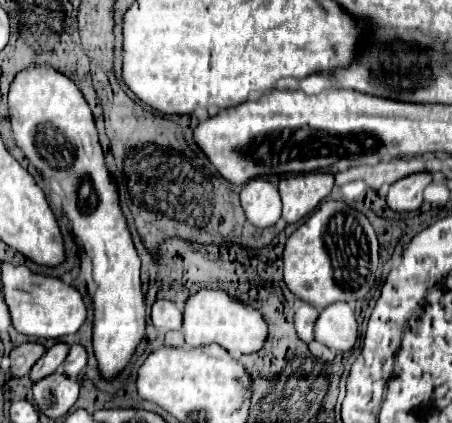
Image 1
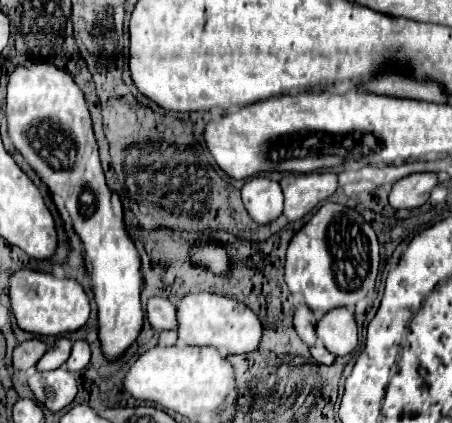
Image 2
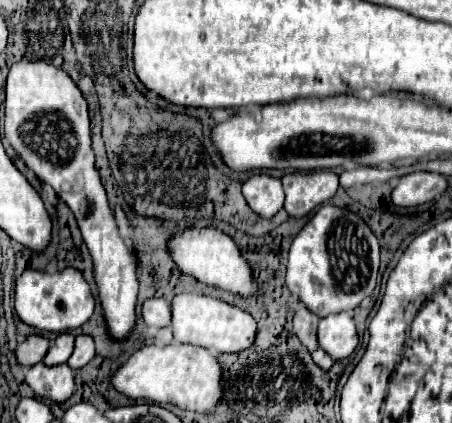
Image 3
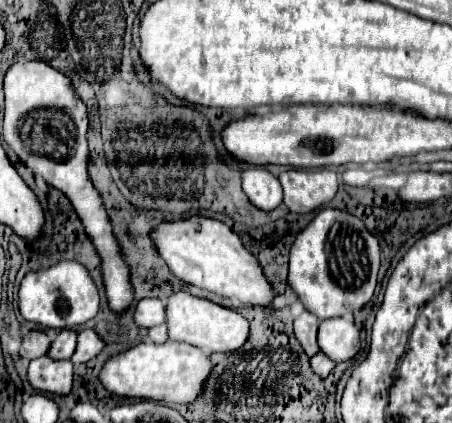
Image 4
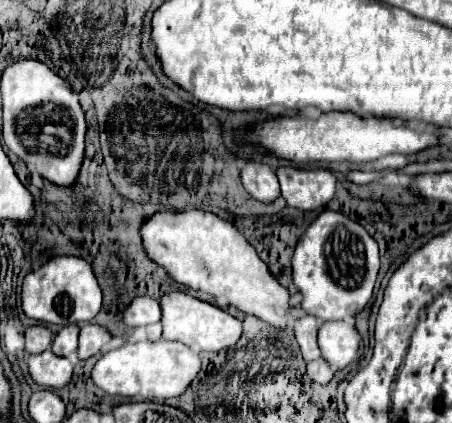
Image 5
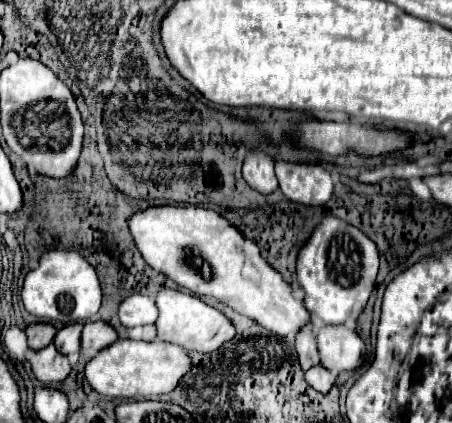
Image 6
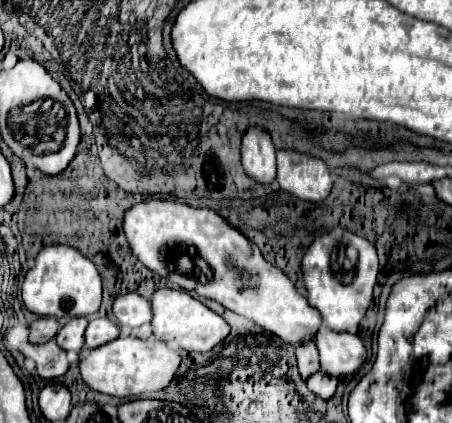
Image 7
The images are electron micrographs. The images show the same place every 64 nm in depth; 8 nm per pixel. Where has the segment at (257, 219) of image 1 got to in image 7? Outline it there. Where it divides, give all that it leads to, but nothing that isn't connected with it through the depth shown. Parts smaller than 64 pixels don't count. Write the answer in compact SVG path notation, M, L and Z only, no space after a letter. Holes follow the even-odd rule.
M248 126L242 136L242 164L256 182L272 182L276 176L276 148L272 136L262 126Z

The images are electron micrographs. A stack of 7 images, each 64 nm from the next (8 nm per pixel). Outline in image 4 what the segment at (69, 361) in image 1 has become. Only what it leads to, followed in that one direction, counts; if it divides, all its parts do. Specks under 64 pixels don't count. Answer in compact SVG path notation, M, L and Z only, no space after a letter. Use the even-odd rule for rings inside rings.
M82 330L78 332L78 346L76 346L76 352L74 356L70 358L74 364L82 364L82 362L88 362L90 358L94 358L102 348L106 346L106 342L100 338L100 334L96 330Z

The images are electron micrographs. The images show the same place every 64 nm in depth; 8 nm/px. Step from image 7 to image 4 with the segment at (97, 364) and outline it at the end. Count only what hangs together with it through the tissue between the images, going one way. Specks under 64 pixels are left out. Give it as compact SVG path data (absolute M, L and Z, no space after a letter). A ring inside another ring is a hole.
M168 340L164 344L138 344L116 356L110 356L100 370L98 380L108 392L118 396L188 404L200 394L210 368L208 356L200 348Z

